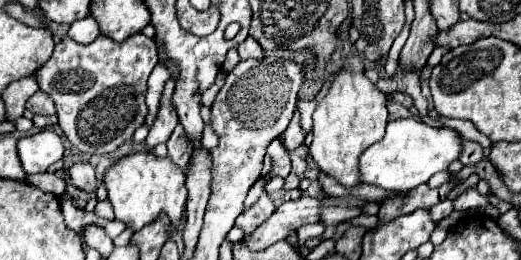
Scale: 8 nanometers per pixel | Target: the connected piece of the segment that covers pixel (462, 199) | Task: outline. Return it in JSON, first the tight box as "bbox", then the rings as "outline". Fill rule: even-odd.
{"bbox":[454,187,498,217],"outline":[[[474,187],[468,189],[466,193],[462,193],[458,199],[454,199],[454,209],[458,209],[458,211],[466,211],[468,207],[472,207],[472,209],[482,207],[490,217],[496,217],[496,215],[498,215],[498,209],[496,209],[486,197],[482,197]]]}

